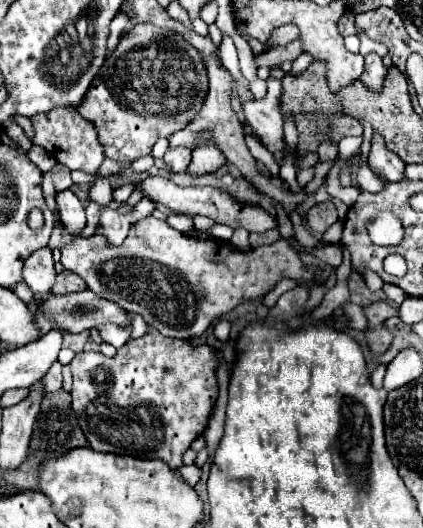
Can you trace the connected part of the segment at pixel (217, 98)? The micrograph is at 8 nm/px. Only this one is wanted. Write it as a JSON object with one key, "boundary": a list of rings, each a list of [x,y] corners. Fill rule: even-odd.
{"boundary":[[[218,54],[206,58],[206,70],[208,70],[208,78],[210,78],[210,90],[208,90],[206,102],[204,102],[204,106],[202,106],[202,112],[200,112],[184,130],[178,130],[178,132],[174,132],[174,134],[168,138],[170,148],[178,148],[178,146],[198,148],[198,146],[202,146],[202,144],[214,144],[214,146],[218,146],[220,152],[226,156],[228,162],[236,164],[236,168],[238,168],[246,178],[250,178],[250,182],[252,182],[256,188],[260,188],[266,196],[270,196],[270,198],[282,202],[284,210],[290,214],[290,212],[296,208],[296,204],[304,200],[304,196],[302,196],[302,194],[292,196],[290,192],[282,192],[282,188],[280,188],[282,180],[272,178],[272,176],[268,176],[268,174],[264,174],[264,172],[258,170],[258,164],[256,164],[256,160],[252,158],[252,154],[250,154],[250,150],[248,150],[248,146],[246,146],[246,142],[244,142],[242,122],[238,120],[238,116],[236,116],[236,112],[232,110],[232,104],[230,104],[232,74],[228,72],[228,68],[222,66]],[[204,130],[210,130],[210,132],[212,132],[212,136],[210,136],[208,140],[202,138],[202,132],[204,132]]]}

